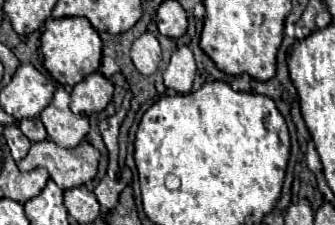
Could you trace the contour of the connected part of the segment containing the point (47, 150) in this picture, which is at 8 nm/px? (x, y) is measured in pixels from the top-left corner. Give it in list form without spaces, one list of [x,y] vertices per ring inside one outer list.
[[[50,139],[38,141],[30,147],[28,157],[20,161],[20,171],[32,171],[38,167],[48,169],[50,179],[62,189],[72,189],[84,185],[96,177],[98,169],[98,149],[94,149],[88,141],[82,141],[74,149],[64,149]]]

